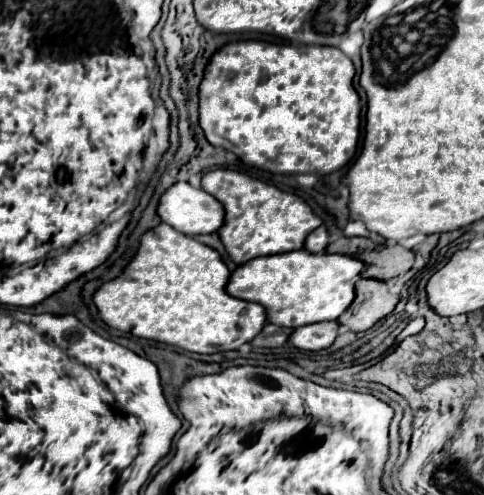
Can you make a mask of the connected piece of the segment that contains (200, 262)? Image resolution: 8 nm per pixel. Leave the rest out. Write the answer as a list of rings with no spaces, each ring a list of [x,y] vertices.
[[[160,224],[142,236],[140,250],[134,256],[134,260],[126,266],[124,274],[104,284],[96,292],[94,302],[98,306],[100,318],[110,328],[116,328],[120,332],[130,332],[138,338],[170,344],[186,352],[214,354],[214,352],[238,350],[242,344],[256,338],[268,320],[262,304],[242,302],[240,298],[230,296],[226,292],[228,280],[230,280],[230,270],[214,248],[174,230],[168,224]]]

